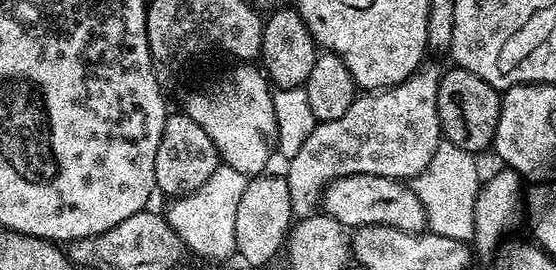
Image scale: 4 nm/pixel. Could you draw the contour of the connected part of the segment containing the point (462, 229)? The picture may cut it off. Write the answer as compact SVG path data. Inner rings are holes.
M440 141L429 167L412 178L411 189L425 207L428 230L458 241L470 242L474 235L474 207L480 191L478 161L474 154L457 147L452 141Z

